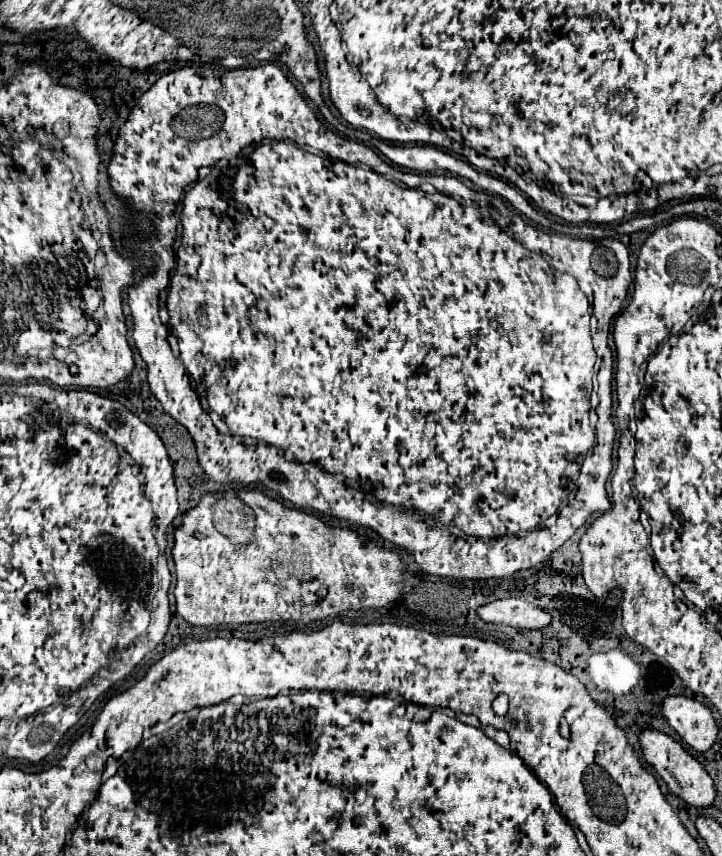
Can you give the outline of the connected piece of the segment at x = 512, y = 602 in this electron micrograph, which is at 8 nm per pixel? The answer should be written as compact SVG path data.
M507 598L507 600L495 600L491 604L485 604L477 610L481 620L493 622L493 624L507 624L515 628L527 628L527 630L539 630L551 624L551 614L535 608L531 602L521 598Z

